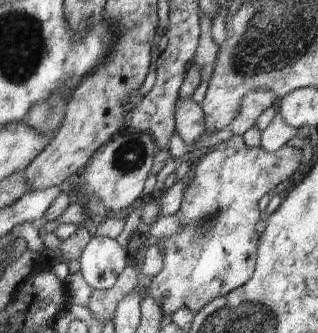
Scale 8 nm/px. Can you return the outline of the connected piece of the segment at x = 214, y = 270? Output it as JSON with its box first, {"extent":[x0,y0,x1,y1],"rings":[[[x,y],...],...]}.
{"extent":[146,134,302,315],"rings":[[[234,134],[230,137],[230,139],[218,144],[214,147],[210,147],[210,150],[203,155],[195,170],[195,176],[190,186],[186,188],[185,193],[183,194],[182,202],[179,210],[177,211],[176,218],[180,220],[180,229],[176,234],[170,237],[162,237],[160,242],[155,242],[158,246],[158,250],[160,250],[160,254],[162,254],[162,258],[164,258],[164,266],[162,270],[157,274],[157,276],[153,276],[149,280],[147,280],[147,292],[146,296],[150,296],[150,298],[154,298],[158,304],[160,304],[160,308],[162,308],[162,312],[164,315],[174,314],[180,308],[188,308],[192,314],[198,314],[208,302],[212,302],[214,298],[220,298],[220,296],[224,296],[232,290],[236,290],[238,287],[241,287],[243,284],[246,284],[250,278],[252,278],[252,274],[254,274],[254,269],[256,266],[256,257],[258,254],[258,241],[260,236],[258,236],[258,232],[256,232],[256,224],[260,220],[260,210],[258,209],[258,201],[264,194],[268,194],[268,192],[272,192],[274,188],[277,188],[280,182],[284,182],[284,180],[288,180],[291,178],[294,172],[298,170],[300,163],[302,162],[302,150],[298,147],[292,147],[283,145],[275,152],[266,152],[261,147],[249,147],[244,143],[244,140],[241,136]]]}

